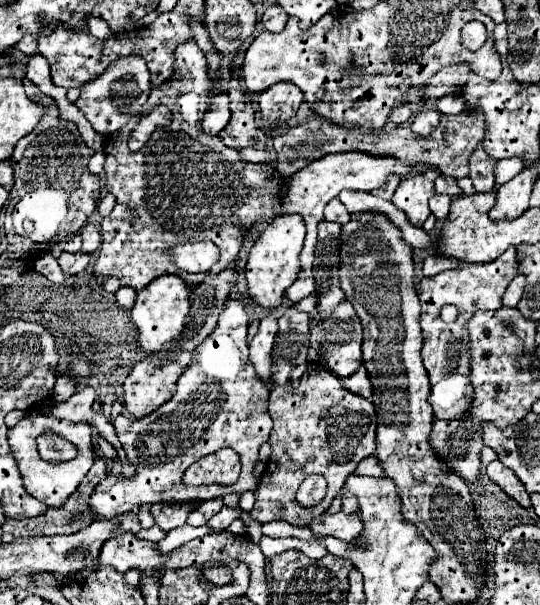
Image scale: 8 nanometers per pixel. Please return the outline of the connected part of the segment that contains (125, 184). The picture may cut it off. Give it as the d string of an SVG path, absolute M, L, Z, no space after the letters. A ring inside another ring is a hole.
M186 41L178 45L174 57L176 75L162 87L152 89L146 101L148 107L170 107L174 115L170 127L154 133L152 143L156 145L144 145L138 153L116 149L116 143L104 149L104 185L108 193L116 195L118 205L100 223L102 247L92 269L100 285L106 277L118 277L120 285L142 291L160 275L176 273L182 277L184 273L168 257L162 257L162 253L168 251L168 247L176 247L176 243L216 243L216 247L220 247L222 269L240 259L244 243L242 231L254 227L258 221L274 219L280 211L282 191L288 185L286 179L278 177L276 183L272 167L238 161L236 149L222 145L220 137L202 133L200 119L204 113L192 113L204 105L200 95L210 93L200 83L208 81L204 53L194 41ZM132 211L138 213L134 223L130 221Z

